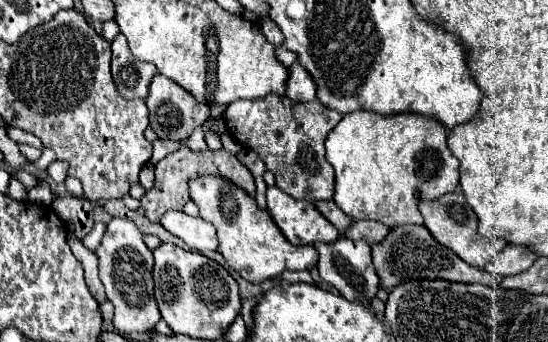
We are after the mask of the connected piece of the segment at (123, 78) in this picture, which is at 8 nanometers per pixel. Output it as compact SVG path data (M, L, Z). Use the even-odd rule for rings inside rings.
M122 35L112 41L112 77L118 93L124 99L146 99L154 75L154 65L130 57L126 39Z

